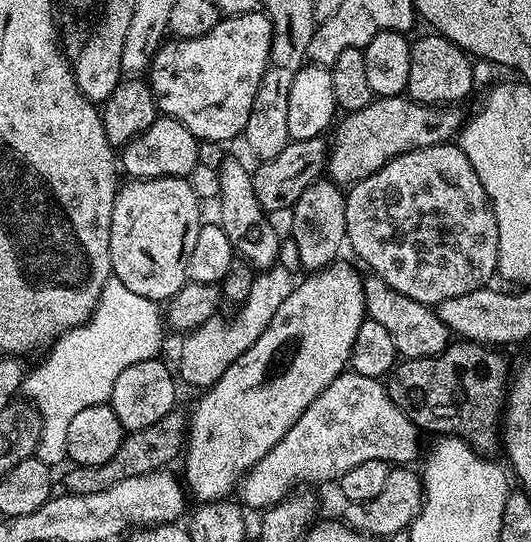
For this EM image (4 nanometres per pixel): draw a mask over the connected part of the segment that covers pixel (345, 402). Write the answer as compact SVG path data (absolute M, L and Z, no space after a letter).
M343 372L340 376L336 376L336 380L332 380L332 384L328 384L328 388L324 388L324 392L320 396L316 396L316 400L312 400L312 404L308 404L308 408L300 416L300 420L296 420L296 424L292 424L292 428L288 428L288 432L284 432L284 436L270 449L268 456L261 458L247 474L242 475L240 479L241 505L246 508L251 506L252 509L258 510L257 512L265 512L271 506L275 506L277 502L283 502L287 496L295 493L299 488L305 487L302 486L305 482L337 483L349 470L356 468L356 464L364 464L364 460L384 460L391 464L414 464L414 461L417 463L423 453L422 442L418 437L420 437L420 431L416 423L390 399L389 389L379 379L360 376L353 372Z

